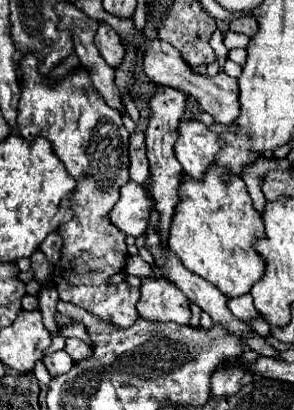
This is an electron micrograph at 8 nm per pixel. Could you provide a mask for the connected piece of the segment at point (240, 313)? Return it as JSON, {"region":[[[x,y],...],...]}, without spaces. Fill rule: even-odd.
{"region":[[[243,294],[243,296],[237,296],[235,300],[229,300],[227,302],[227,308],[231,308],[231,314],[239,320],[243,320],[247,324],[247,328],[251,328],[251,324],[261,318],[259,312],[255,312],[255,306],[253,306],[253,300],[251,300],[251,294]]]}

